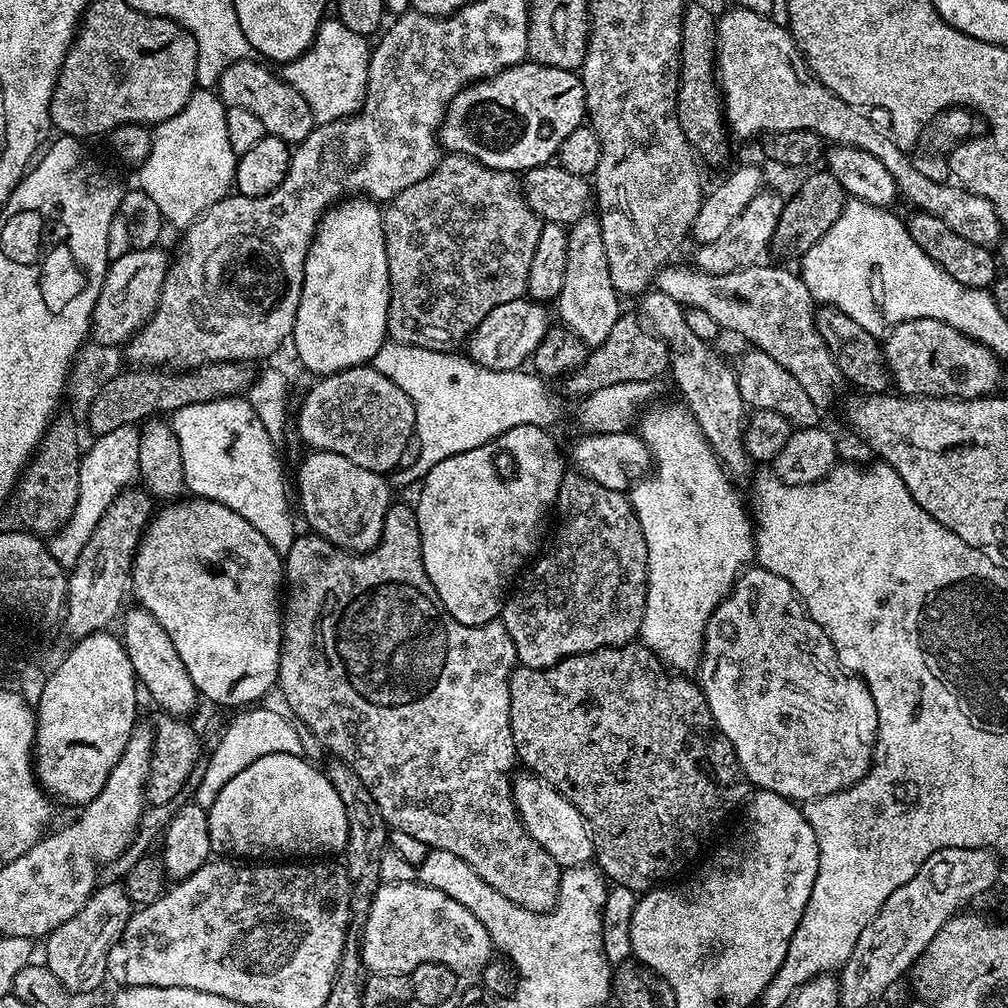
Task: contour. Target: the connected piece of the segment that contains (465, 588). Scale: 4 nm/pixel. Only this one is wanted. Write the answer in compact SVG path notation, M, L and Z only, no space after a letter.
M514 426L514 430L506 430L506 434L494 438L474 450L466 450L462 454L454 454L442 462L438 462L438 466L431 468L419 485L420 501L415 501L414 507L418 518L420 541L422 542L422 563L424 563L424 569L438 594L438 598L442 598L444 609L455 620L466 626L482 626L490 623L491 620L497 619L504 611L504 601L513 587L512 579L515 578L516 571L520 567L522 567L521 569L525 567L524 559L527 556L533 555L532 557L535 557L537 555L536 547L540 544L540 527L543 526L548 512L550 516L553 511L556 495L560 493L560 483L566 471L565 457L563 455L560 457L560 448L556 445L556 440L551 436L552 434L549 429L539 428L538 426Z

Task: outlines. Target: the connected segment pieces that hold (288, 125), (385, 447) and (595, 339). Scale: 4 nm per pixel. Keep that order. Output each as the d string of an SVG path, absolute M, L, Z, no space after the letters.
M252 58L239 60L220 75L218 85L220 99L228 108L241 107L260 118L267 135L285 140L290 146L300 145L311 134L314 127L312 111L306 98L302 98L302 94L298 94L294 86L281 80L275 71L271 72L270 69L263 68L268 66L263 63L255 64L255 62L260 63Z
M372 366L347 368L333 376L317 379L315 383L300 404L300 436L309 444L308 448L340 454L366 470L391 473L404 460L404 451L408 443L413 443L416 431L414 406L405 391Z
M592 214L583 216L568 228L566 282L562 282L558 297L559 323L575 334L581 344L593 349L606 342L610 330L614 330L614 322L618 322L622 315L620 303L622 297L614 290L614 282L610 282L610 266L606 262L606 246L600 221Z

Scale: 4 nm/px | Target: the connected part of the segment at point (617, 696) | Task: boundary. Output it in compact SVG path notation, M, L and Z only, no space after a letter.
M642 642L623 644L617 648L599 648L593 652L567 656L564 660L551 664L549 668L517 666L512 669L508 689L510 690L510 730L519 763L525 764L528 767L525 769L531 775L540 777L551 788L562 793L580 811L592 834L595 863L613 885L643 894L653 886L660 886L671 881L668 879L675 872L682 871L699 854L704 839L736 807L739 809L749 799L748 777L740 768L734 746L714 722L714 714L710 714L710 706L706 702L704 691L699 683L687 675L673 674L668 665L662 663Z

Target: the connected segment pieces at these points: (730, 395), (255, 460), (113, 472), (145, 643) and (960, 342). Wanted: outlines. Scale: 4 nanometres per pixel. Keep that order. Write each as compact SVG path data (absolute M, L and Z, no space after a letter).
M649 290L639 297L638 303L644 311L643 319L647 327L651 328L672 351L670 377L672 376L673 382L676 383L677 390L684 395L683 403L698 422L702 434L712 447L712 453L733 477L742 475L750 467L748 454L744 449L746 405L736 381L733 365L728 365L718 353L708 349L707 342L688 325L689 313L684 305L670 298L670 294Z
M229 398L226 400L211 400L205 404L195 404L194 406L182 406L177 412L171 413L170 423L174 434L178 438L178 450L182 450L182 470L184 471L185 489L193 497L201 500L213 500L230 510L234 510L234 514L246 518L246 522L250 522L250 526L254 526L260 531L262 538L266 538L266 542L270 542L270 546L274 551L287 554L290 546L294 546L298 529L296 529L296 520L292 517L292 508L288 505L288 492L284 489L284 468L280 465L279 458L276 457L277 441L273 440L270 434L266 434L266 426L262 426L262 421L258 418L258 414L254 414L252 403L246 398Z
M131 424L130 426L121 426L119 430L110 430L110 434L97 436L91 442L93 444L89 448L87 445L86 451L80 458L78 502L74 506L74 514L70 514L66 526L47 541L54 562L58 562L58 566L62 566L66 570L71 570L78 562L78 554L82 554L86 542L90 542L90 534L94 534L94 526L98 526L98 522L102 522L102 514L106 514L106 510L114 502L114 498L118 498L118 494L129 487L140 474L140 467L138 466L140 428L137 425Z
M139 606L130 608L122 616L122 621L124 620L122 639L132 669L136 672L137 681L142 685L143 691L145 688L152 695L153 702L157 704L155 707L159 711L181 718L187 717L189 715L187 712L195 706L196 700L198 701L198 693L182 658L178 658L178 650L174 650L170 634L162 630L158 618L154 618L150 610Z
M934 318L903 320L883 337L882 347L891 383L905 396L980 400L999 389L1001 357L946 322Z

